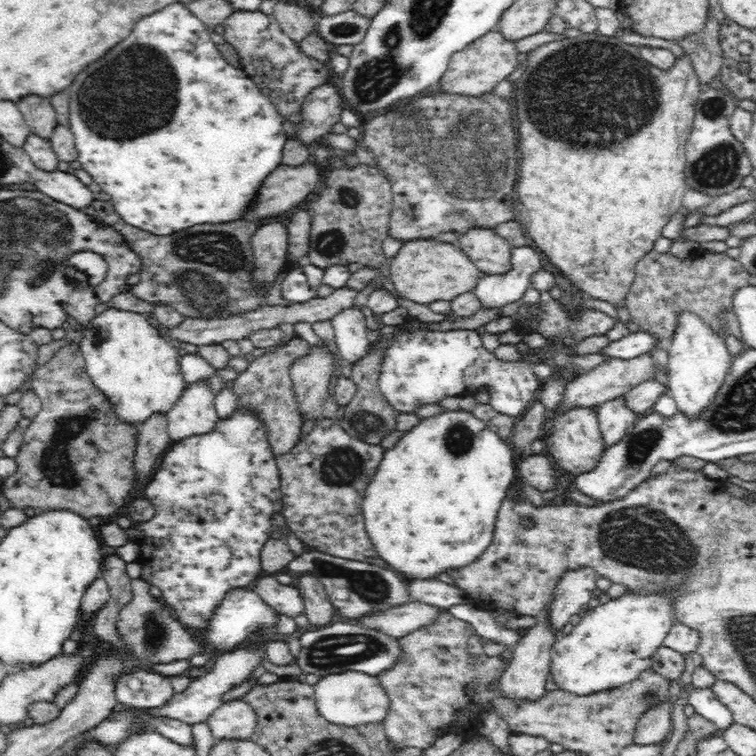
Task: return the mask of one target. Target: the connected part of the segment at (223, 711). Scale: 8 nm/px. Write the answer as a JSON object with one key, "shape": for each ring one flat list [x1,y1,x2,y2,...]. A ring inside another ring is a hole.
{"shape":[[245,700,222,704,207,718,208,728,218,740,248,740,257,727,257,715]]}

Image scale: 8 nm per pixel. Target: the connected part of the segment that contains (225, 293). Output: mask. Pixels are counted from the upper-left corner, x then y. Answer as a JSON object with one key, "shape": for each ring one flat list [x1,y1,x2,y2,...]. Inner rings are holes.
{"shape":[[94,200,92,202,94,210,100,222,104,226,116,229,126,242,130,244,130,249,140,257,141,266,138,271,139,280,134,285,130,285,130,292,141,301,171,306,177,309,185,317,205,319,205,318,225,318,226,315,242,314,242,312,256,310,260,307,260,298,250,292,250,286,246,280,252,280,254,272,254,256,252,249,252,236,257,231,258,226,250,220,240,220,232,224,220,224,220,226,194,226,186,228,182,232,176,232,172,236,158,236,151,232,140,230,129,226,122,220,115,211,111,201]]}

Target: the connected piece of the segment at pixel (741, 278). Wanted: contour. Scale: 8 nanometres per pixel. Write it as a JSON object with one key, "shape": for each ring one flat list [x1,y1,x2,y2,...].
{"shape":[[652,251,643,256,636,265,635,279,631,284,630,292,626,294,625,307,631,316,631,322,638,324,642,332,652,334,658,338,662,343,667,344,671,336,675,332,677,325,677,317,682,311,694,312,702,317,708,325,717,328,721,336,728,336,730,334,727,328,726,316,724,312,732,312,731,298,738,288,744,285,749,285,748,279,751,274,746,271,741,262,737,259,729,257,725,252,714,253,710,251,704,252,701,257,695,257,690,254,689,257,680,258,670,253]]}

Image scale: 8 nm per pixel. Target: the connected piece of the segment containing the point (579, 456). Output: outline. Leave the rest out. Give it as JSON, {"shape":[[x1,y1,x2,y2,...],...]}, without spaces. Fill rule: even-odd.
{"shape":[[576,406,568,409,562,416,556,417,550,434,543,435,542,439,545,444,544,453,550,458,552,465,559,472,570,476,584,475,594,470,607,450,607,443,601,435,597,420,597,412,591,407]]}

